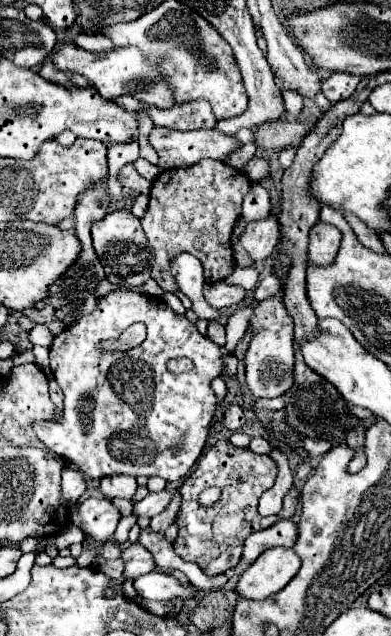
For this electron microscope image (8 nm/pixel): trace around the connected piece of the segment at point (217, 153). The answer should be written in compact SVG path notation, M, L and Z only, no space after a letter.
M153 127L151 135L149 135L149 143L153 145L153 149L159 155L159 169L177 169L177 167L189 167L205 157L209 159L219 159L219 161L227 161L227 157L237 151L239 147L243 147L235 135L225 135L213 129L199 129L199 131L171 131L165 127Z

